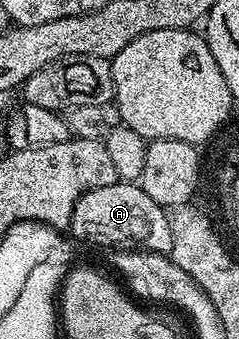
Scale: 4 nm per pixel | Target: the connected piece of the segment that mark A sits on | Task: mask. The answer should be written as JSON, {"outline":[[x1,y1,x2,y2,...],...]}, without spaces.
{"outline":[[118,181,114,185,90,189,76,202,70,235,73,235,73,240,89,239,92,243,109,243,112,249,133,247,168,255,172,249,168,216,169,212,159,207,135,182]]}

